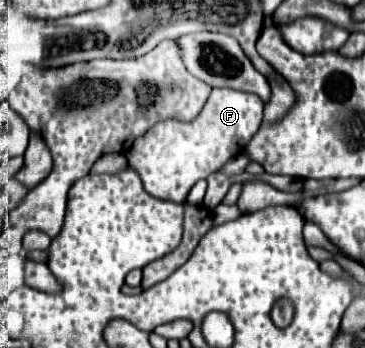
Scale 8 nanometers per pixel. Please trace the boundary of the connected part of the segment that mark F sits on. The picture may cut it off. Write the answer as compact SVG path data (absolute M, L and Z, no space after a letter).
M213 89L203 113L193 123L161 121L151 127L139 141L133 143L127 153L129 167L135 169L149 195L165 201L185 203L191 187L199 179L207 179L211 173L223 167L223 163L235 153L241 153L263 121L263 103L255 93L237 89Z

